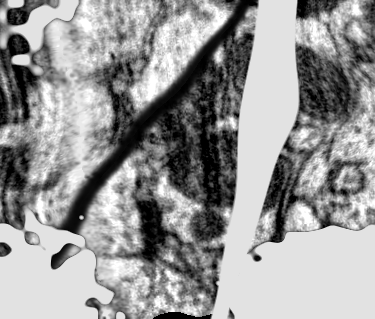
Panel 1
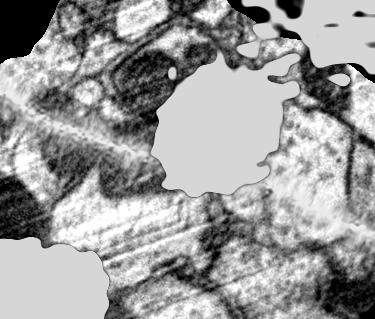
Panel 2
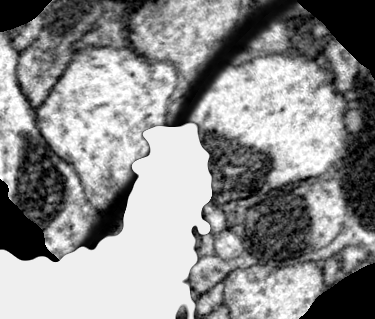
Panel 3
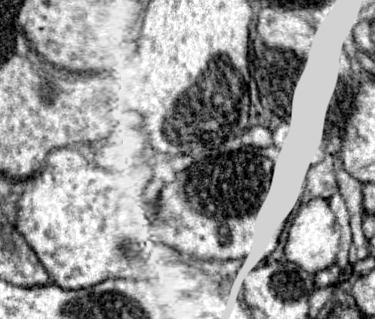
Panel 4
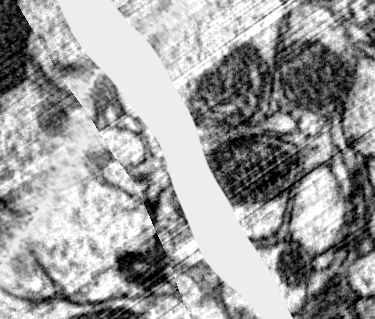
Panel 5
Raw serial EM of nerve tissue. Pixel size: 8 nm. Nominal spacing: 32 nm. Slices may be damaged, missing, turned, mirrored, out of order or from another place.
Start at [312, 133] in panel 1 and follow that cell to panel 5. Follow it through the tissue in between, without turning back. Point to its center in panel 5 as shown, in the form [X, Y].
[311, 125]

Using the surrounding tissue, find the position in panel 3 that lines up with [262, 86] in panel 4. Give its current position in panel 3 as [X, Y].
[262, 206]

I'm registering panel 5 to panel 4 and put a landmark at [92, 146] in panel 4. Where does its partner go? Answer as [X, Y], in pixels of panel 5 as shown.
[98, 160]

